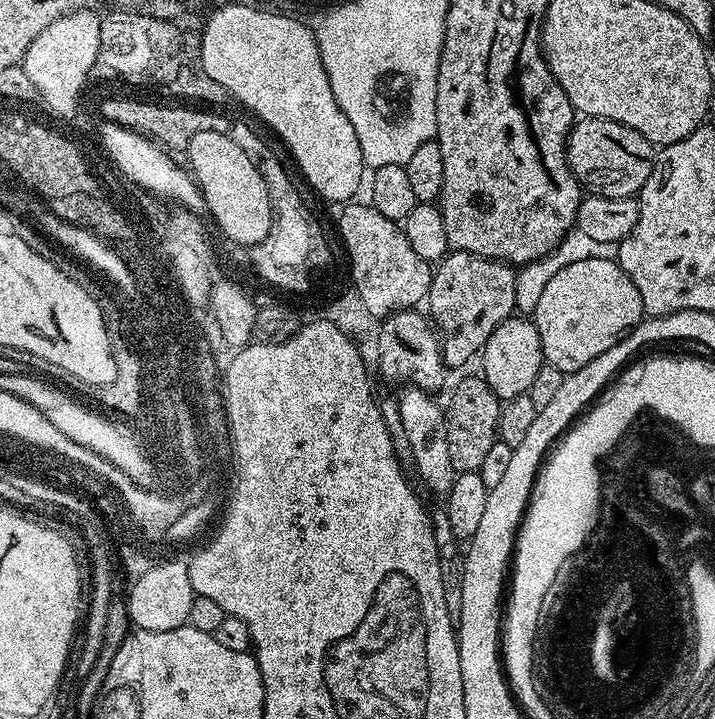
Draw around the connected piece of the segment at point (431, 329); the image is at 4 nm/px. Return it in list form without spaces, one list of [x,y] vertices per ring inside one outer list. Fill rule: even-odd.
[[[401,310],[383,317],[379,321],[380,333],[376,336],[376,356],[380,359],[380,372],[386,379],[393,380],[394,383],[400,384],[399,386],[411,386],[420,388],[423,392],[436,394],[444,384],[444,372],[446,373],[444,349],[433,321],[423,311],[421,312],[420,310]]]

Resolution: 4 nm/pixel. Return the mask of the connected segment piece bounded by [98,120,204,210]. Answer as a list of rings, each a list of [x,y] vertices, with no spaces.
[[[113,120],[101,123],[98,129],[99,144],[104,148],[109,158],[117,164],[118,170],[126,178],[130,178],[139,187],[144,184],[160,184],[162,192],[166,192],[166,184],[170,184],[168,194],[172,194],[172,202],[181,207],[188,207],[190,210],[204,206],[204,196],[195,184],[193,177],[183,167],[180,169],[176,165],[175,158],[172,157],[175,155],[169,154],[155,140],[150,140],[147,136],[132,132],[121,124],[115,124]]]

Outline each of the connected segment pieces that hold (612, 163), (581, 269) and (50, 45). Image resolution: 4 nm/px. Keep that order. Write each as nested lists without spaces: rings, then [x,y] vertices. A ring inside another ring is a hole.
[[[586,116],[577,119],[568,131],[568,165],[581,189],[594,196],[626,198],[636,196],[650,178],[656,165],[657,145],[651,144],[642,134],[610,122],[606,118]]]
[[[588,258],[571,262],[546,283],[534,313],[534,323],[545,361],[567,374],[582,370],[598,354],[606,354],[610,346],[627,336],[645,316],[642,294],[638,294],[638,286],[630,282],[619,263],[606,258]]]
[[[92,10],[59,16],[38,34],[38,38],[34,38],[34,42],[30,42],[26,50],[22,61],[23,79],[34,79],[44,96],[48,97],[48,102],[59,112],[72,112],[81,77],[84,77],[85,69],[88,68],[89,61],[92,61],[93,52],[96,52],[96,22],[99,18],[100,16]]]

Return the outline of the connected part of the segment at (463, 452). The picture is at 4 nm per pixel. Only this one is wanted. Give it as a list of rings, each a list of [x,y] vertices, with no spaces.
[[[483,375],[464,376],[456,384],[446,403],[446,443],[450,446],[450,462],[457,474],[479,472],[490,446],[497,442],[498,414],[502,401],[490,390]]]

